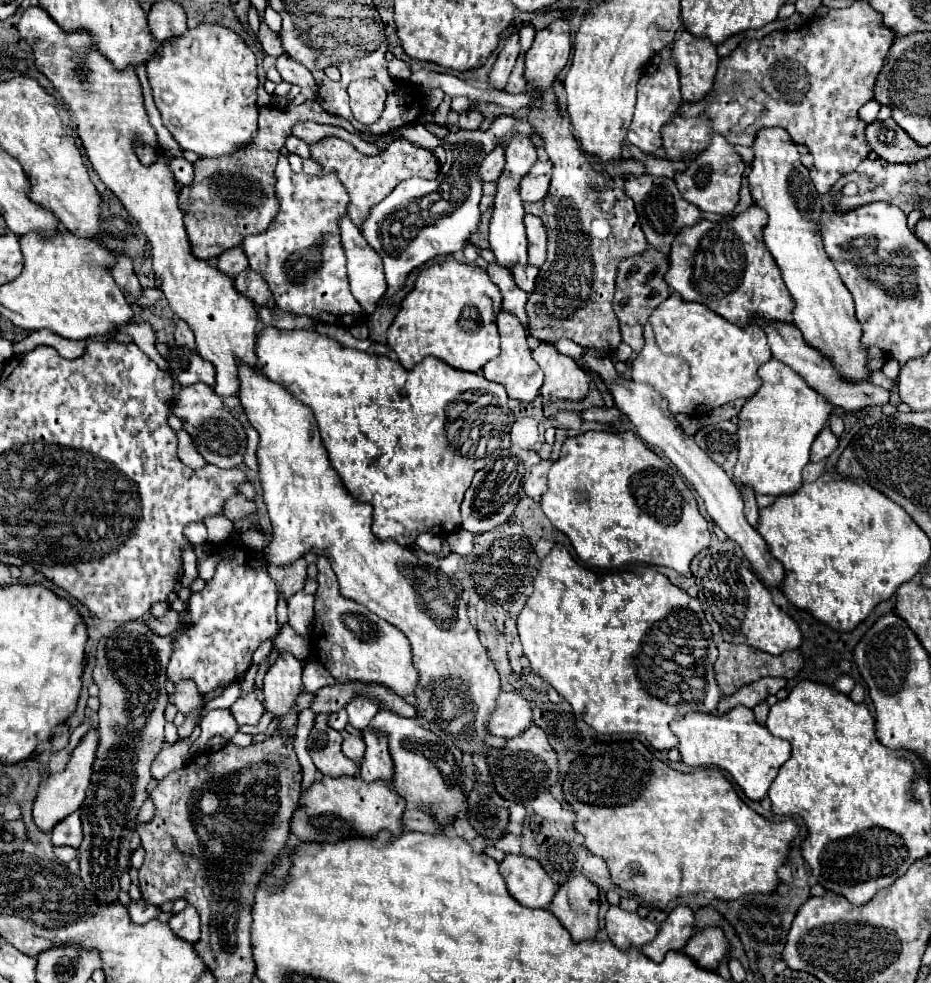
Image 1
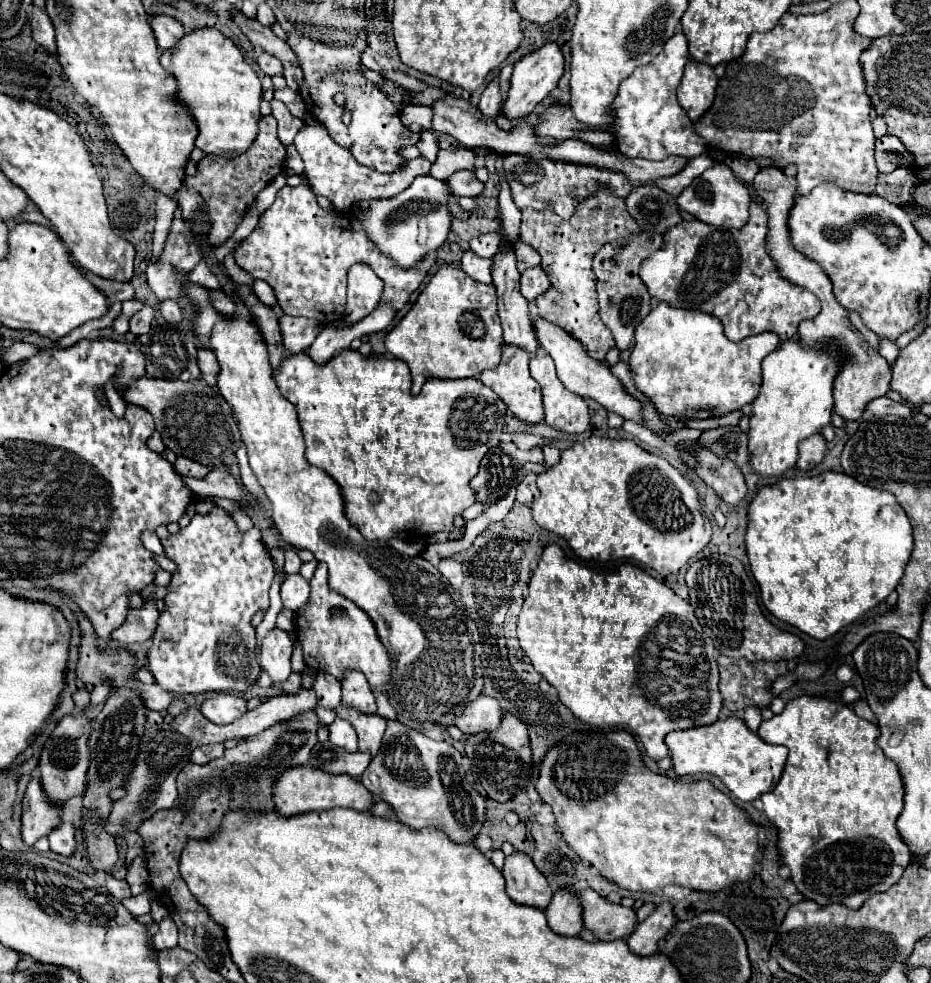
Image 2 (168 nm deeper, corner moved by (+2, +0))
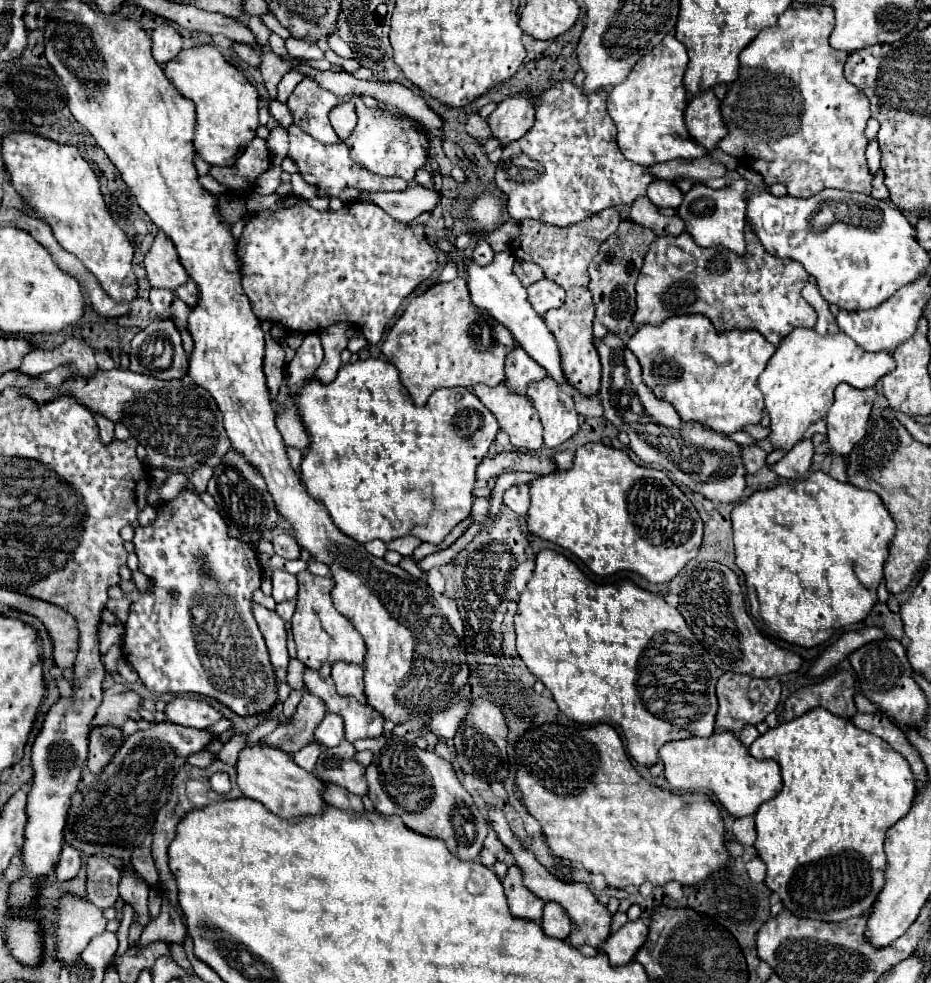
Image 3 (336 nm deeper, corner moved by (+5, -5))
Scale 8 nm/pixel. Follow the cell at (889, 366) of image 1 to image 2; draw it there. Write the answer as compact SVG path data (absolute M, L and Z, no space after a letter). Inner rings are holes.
M879 338L879 354L885 356L885 360L887 360L889 364L893 364L895 358L897 358L897 354L899 354L899 348L897 348L897 344L895 344L893 340L883 340L883 338Z

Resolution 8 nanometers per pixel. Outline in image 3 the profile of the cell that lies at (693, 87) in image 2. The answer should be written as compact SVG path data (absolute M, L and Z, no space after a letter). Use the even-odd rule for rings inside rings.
M712 89L690 97L684 111L684 121L688 133L710 151L716 149L716 141L724 137L724 123L720 121L720 101Z

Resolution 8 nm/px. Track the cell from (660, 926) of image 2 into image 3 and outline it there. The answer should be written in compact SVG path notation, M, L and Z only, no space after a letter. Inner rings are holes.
M642 919L630 921L620 931L612 933L608 941L602 945L602 949L612 961L612 965L626 965L640 951L640 947L648 939L648 933L650 927Z

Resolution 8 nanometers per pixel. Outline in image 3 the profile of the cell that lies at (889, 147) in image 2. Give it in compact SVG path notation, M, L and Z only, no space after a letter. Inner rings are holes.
M878 169L878 173L874 175L872 197L874 197L874 199L888 199L888 189L886 189L886 185L884 185L884 171L882 171L882 169Z

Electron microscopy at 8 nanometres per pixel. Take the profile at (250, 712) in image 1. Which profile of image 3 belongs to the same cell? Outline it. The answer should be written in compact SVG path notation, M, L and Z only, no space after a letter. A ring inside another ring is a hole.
M176 697L166 705L166 719L178 725L206 729L222 719L222 713L212 707L208 701L190 699L190 697Z

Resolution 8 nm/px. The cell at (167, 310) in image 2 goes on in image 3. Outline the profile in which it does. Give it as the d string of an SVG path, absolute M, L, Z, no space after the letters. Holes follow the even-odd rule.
M150 289L150 303L158 315L162 315L170 309L172 299L174 299L174 293L168 289Z

